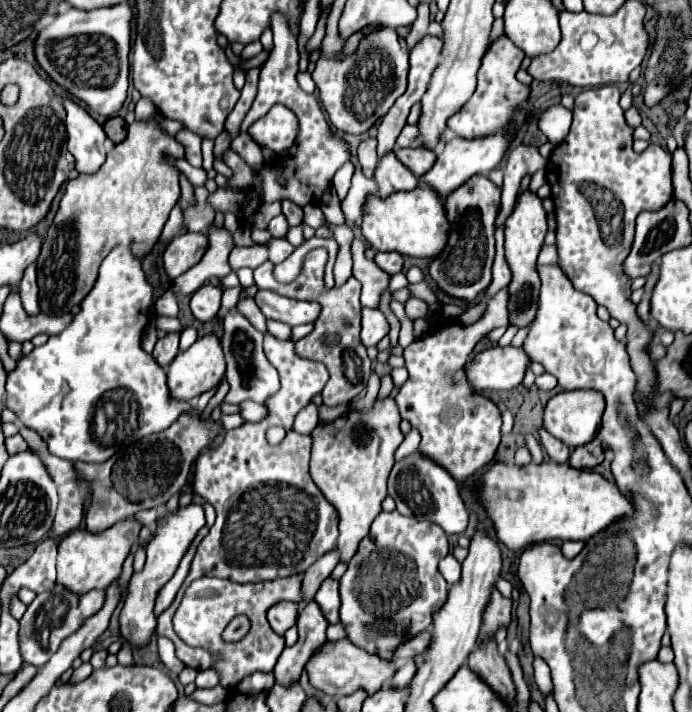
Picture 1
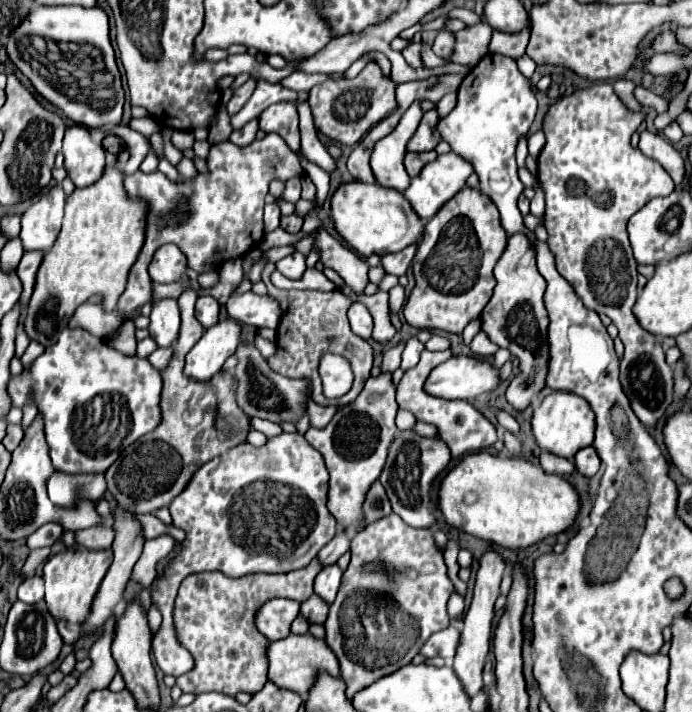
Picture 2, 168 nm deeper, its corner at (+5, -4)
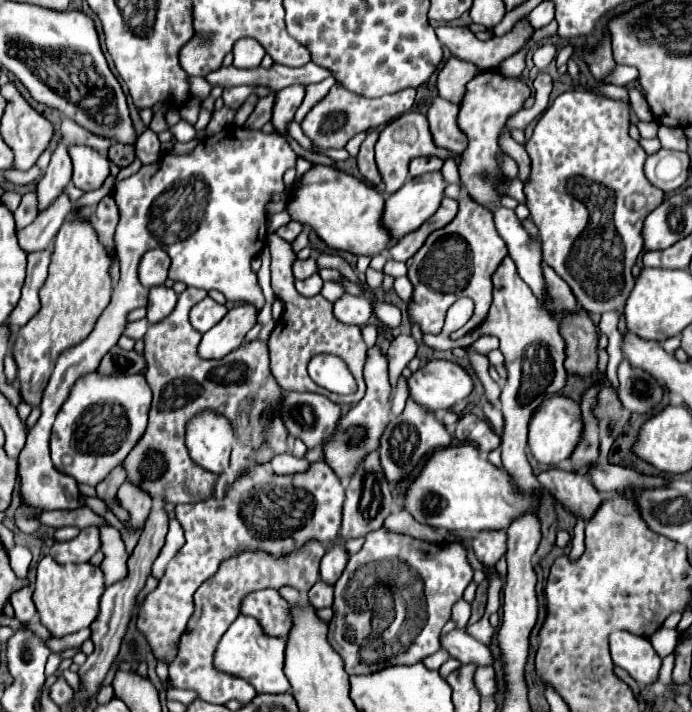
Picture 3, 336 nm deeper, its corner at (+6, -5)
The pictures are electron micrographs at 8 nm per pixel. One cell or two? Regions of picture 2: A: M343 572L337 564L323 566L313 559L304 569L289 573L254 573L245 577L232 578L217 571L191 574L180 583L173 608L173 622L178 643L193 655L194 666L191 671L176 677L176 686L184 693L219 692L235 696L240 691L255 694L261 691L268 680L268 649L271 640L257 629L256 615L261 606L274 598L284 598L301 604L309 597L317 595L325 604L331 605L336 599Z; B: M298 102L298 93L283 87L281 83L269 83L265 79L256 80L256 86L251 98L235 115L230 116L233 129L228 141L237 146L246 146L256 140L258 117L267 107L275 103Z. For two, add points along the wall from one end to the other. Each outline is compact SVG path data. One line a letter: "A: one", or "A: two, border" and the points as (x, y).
A: two, border (323, 566), (313, 580), (314, 594)
B: two, border (257, 118), (253, 117), (241, 128), (233, 130)

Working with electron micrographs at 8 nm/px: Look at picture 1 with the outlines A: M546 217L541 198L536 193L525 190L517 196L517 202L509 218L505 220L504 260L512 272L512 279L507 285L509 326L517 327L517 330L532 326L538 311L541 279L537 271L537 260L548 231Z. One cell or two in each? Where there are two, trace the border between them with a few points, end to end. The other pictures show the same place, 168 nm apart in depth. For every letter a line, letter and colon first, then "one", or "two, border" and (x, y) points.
A: one

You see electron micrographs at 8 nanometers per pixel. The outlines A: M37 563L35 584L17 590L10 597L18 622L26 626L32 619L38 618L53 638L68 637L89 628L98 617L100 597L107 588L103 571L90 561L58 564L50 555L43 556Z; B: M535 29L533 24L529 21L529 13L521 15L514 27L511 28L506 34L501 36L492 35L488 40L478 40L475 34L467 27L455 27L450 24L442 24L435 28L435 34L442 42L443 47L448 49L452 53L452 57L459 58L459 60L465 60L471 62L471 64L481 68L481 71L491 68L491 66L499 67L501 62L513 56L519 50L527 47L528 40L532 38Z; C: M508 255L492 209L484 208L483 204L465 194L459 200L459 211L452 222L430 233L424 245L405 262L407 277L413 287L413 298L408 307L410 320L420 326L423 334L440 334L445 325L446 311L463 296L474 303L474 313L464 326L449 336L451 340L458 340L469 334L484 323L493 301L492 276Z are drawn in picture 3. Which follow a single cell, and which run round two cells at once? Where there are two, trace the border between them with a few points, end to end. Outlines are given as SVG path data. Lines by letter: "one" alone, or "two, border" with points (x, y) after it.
A: two, border (33, 585), (31, 599), (36, 610), (36, 617)
B: one
C: one

